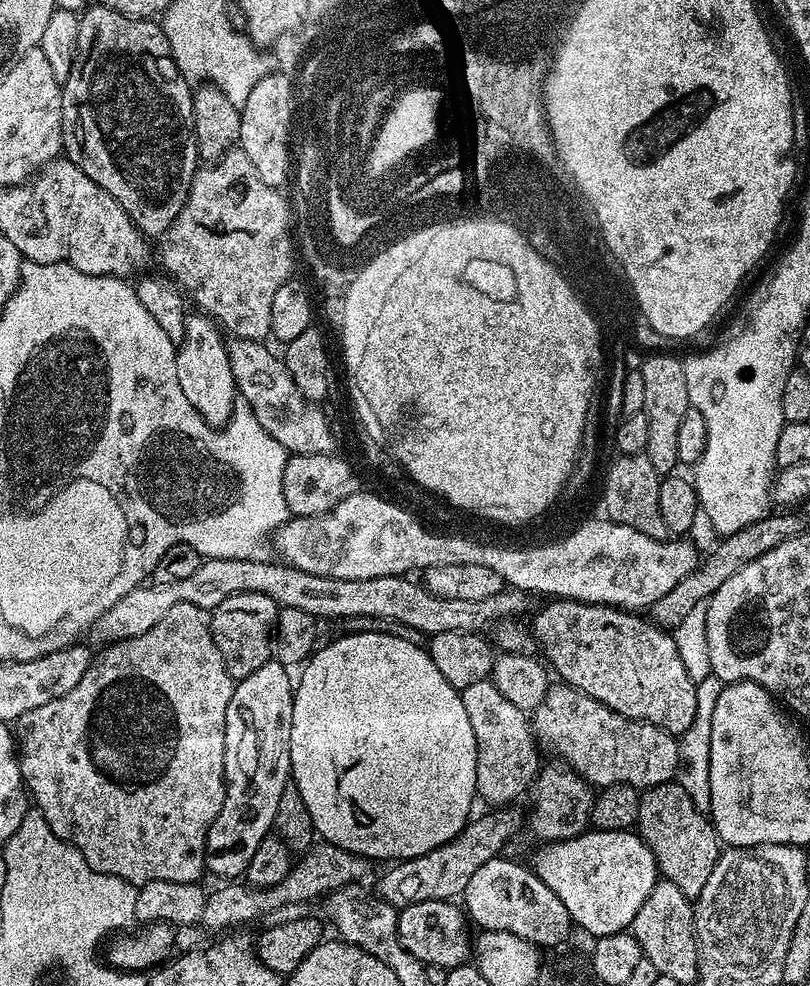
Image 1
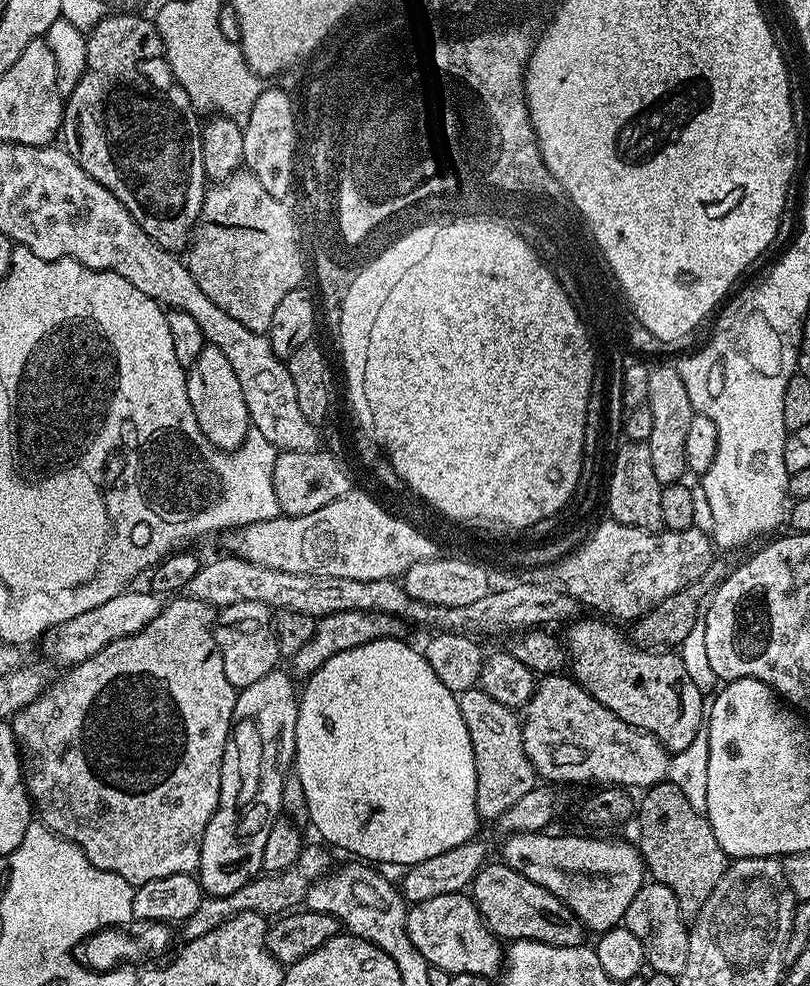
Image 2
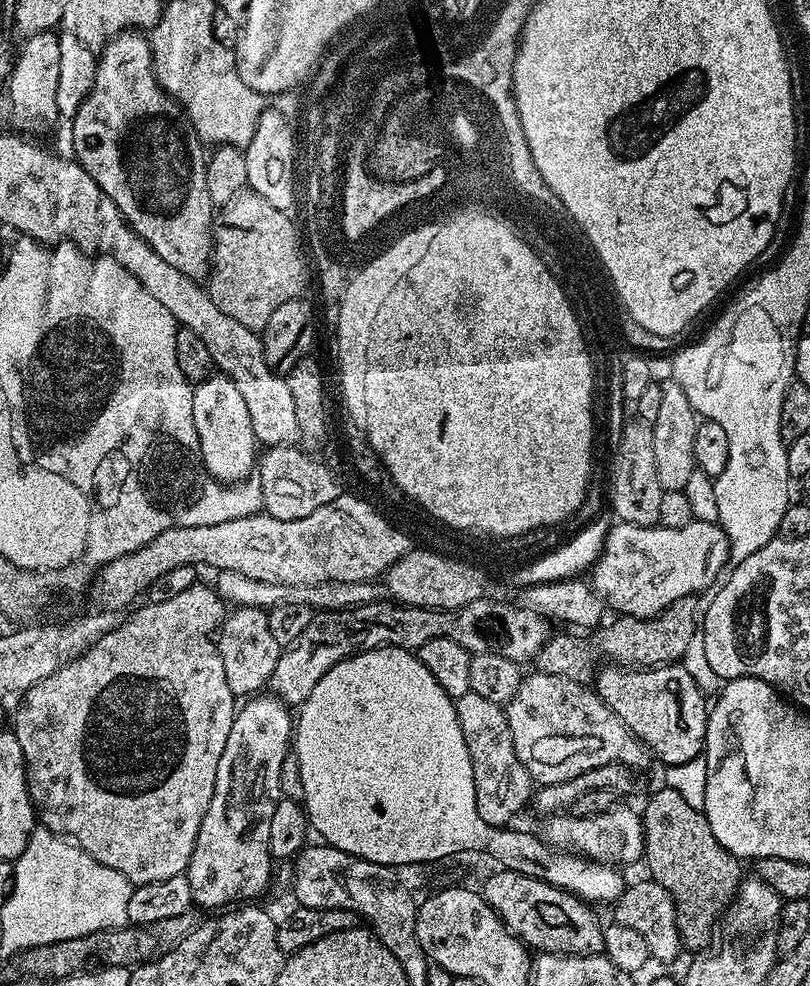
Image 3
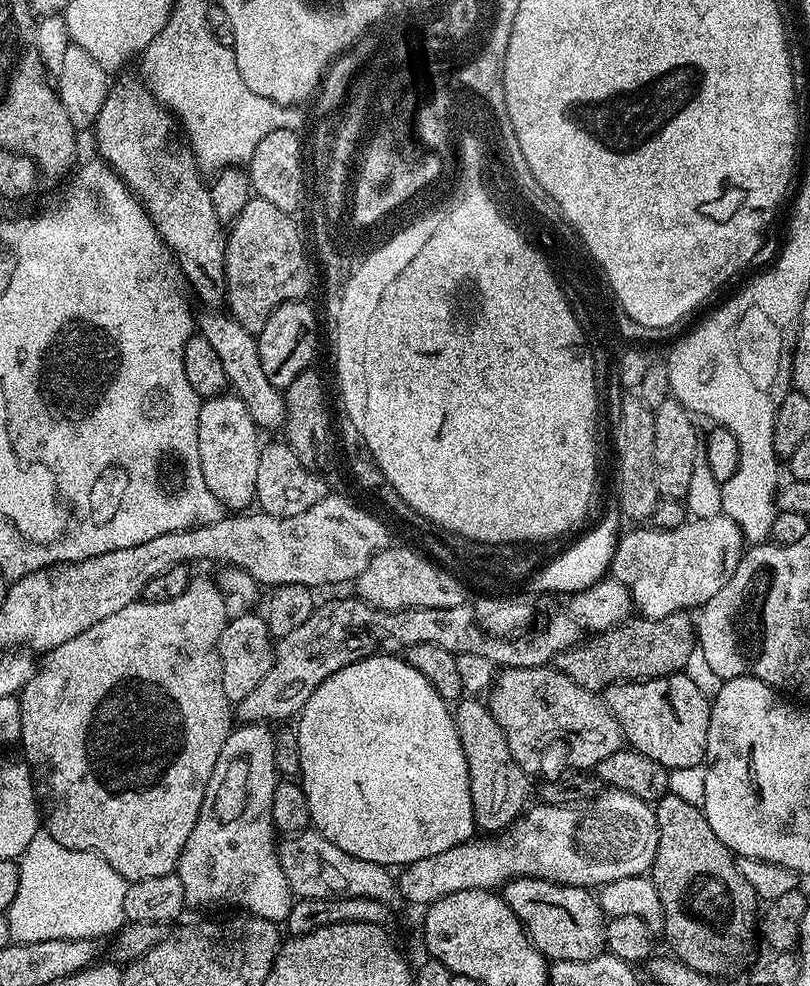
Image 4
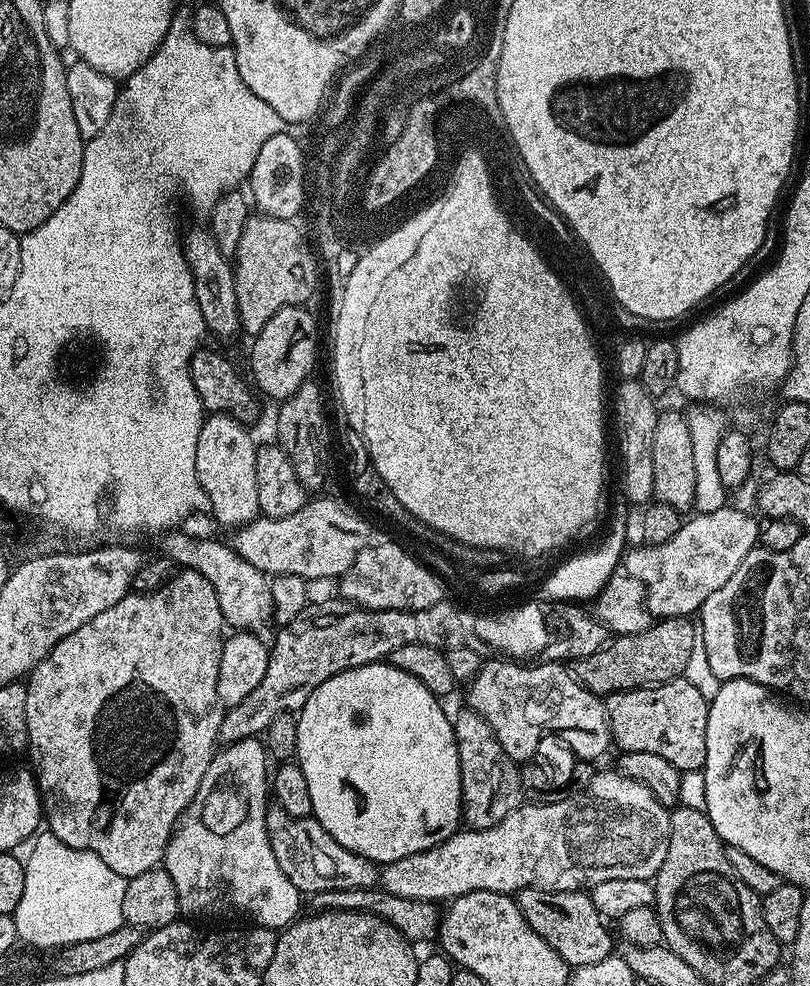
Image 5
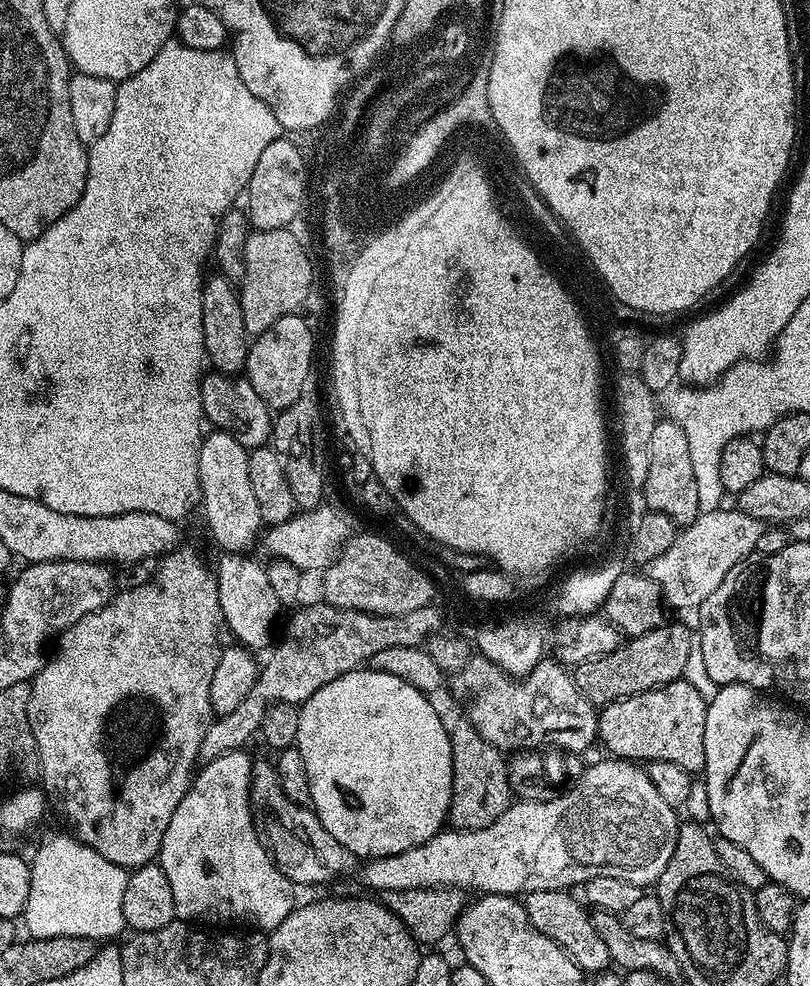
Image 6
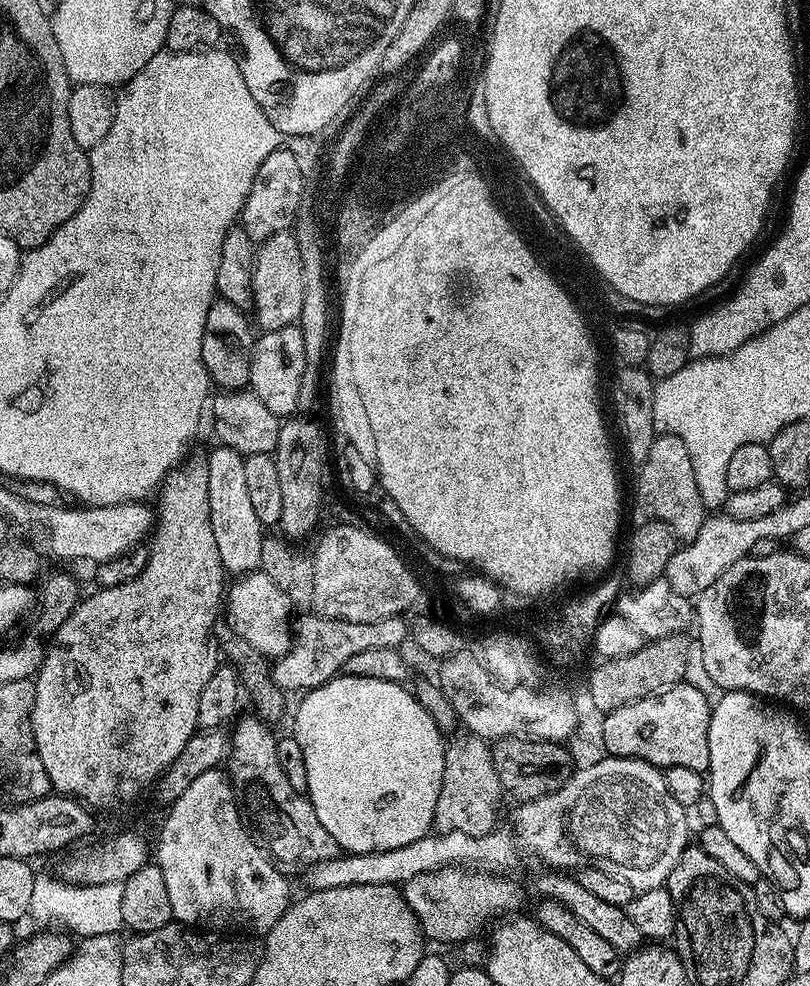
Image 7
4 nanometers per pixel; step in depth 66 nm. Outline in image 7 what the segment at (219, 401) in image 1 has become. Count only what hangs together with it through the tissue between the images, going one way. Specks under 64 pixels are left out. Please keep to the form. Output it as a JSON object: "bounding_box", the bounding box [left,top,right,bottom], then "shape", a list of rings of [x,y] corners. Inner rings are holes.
{"bounding_box":[206,446,266,573],"shape":[[[216,446],[212,453],[207,453],[206,459],[210,486],[210,526],[214,526],[218,558],[222,558],[225,573],[255,572],[262,562],[262,542],[266,528],[258,522],[258,514],[254,514],[254,506],[250,503],[244,473],[244,457],[232,448]]]}

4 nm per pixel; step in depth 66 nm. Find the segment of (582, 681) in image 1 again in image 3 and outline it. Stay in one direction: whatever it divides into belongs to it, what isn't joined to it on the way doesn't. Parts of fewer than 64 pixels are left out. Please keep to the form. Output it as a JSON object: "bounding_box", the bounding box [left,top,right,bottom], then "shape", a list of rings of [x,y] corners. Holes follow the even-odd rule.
{"bounding_box":[594,663,710,766],"shape":[[[683,663],[660,668],[604,666],[594,677],[594,691],[607,708],[641,740],[664,766],[690,762],[702,755],[710,704],[705,693],[686,674]]]}

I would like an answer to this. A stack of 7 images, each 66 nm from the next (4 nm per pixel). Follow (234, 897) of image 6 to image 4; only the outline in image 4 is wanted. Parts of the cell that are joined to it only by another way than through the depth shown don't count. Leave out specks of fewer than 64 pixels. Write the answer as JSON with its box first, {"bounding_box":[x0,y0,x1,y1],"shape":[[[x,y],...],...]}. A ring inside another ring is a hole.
{"bounding_box":[175,722,294,922],"shape":[[[264,722],[233,727],[226,738],[226,746],[222,746],[222,754],[218,754],[218,762],[214,762],[214,774],[210,774],[198,822],[194,822],[194,830],[190,830],[190,838],[186,838],[180,863],[176,865],[175,875],[182,882],[184,903],[189,909],[229,904],[263,920],[284,922],[288,919],[294,897],[276,853],[278,836],[272,827],[272,803],[278,773],[274,766],[276,737],[273,729],[268,728],[271,727]]]}

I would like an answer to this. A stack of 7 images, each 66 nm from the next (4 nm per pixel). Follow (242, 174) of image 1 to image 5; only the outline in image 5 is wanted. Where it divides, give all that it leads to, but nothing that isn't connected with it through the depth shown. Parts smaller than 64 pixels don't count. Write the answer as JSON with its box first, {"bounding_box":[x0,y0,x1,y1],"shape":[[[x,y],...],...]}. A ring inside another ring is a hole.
{"bounding_box":[234,215,312,338],"shape":[[[249,215],[246,226],[242,230],[242,238],[238,241],[234,271],[236,274],[234,294],[238,296],[240,326],[245,333],[248,331],[249,337],[252,338],[260,333],[262,326],[266,326],[266,322],[270,322],[270,318],[274,318],[274,314],[278,314],[278,310],[282,310],[289,303],[295,303],[295,300],[301,301],[312,288],[312,261],[308,259],[308,253],[304,252],[303,244],[300,244],[300,237],[292,227],[282,224],[281,219],[273,216]]]}

